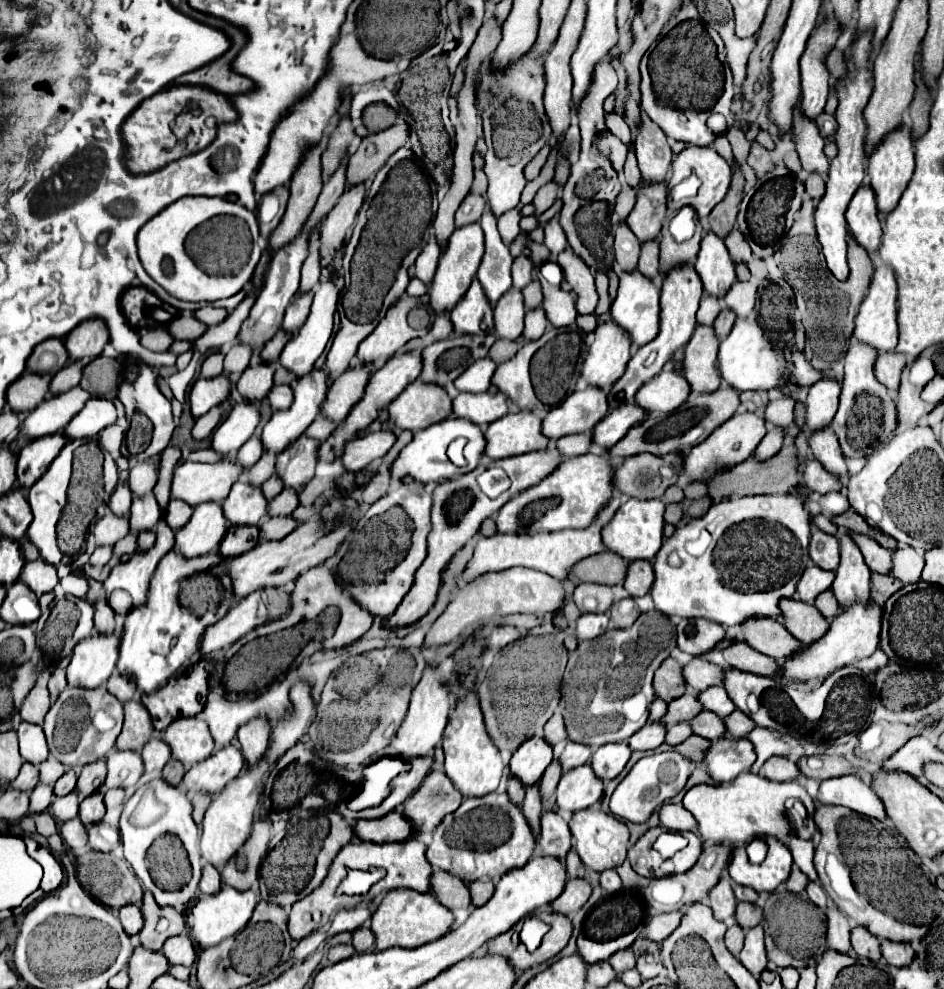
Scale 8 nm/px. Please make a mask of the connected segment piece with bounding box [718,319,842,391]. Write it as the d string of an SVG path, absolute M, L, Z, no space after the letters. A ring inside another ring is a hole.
M736 319L730 335L720 343L718 353L718 371L726 383L730 383L734 389L776 389L782 383L794 383L798 387L810 387L816 381L822 379L834 379L842 381L840 375L834 371L816 371L806 359L804 353L796 347L786 347L784 343L770 343L764 329L750 319ZM764 337L764 341L762 341Z

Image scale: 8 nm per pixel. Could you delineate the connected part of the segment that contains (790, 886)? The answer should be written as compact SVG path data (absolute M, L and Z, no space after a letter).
M794 865L792 873L790 873L788 881L786 881L786 889L792 891L792 893L802 893L806 889L806 885L808 885L808 877Z

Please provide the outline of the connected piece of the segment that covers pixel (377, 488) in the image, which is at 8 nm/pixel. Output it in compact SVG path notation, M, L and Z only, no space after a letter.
M404 430L399 434L396 443L381 459L379 468L364 489L362 488L352 492L351 496L357 502L373 504L386 495L391 479L390 467L402 448L412 440L412 437L413 433L409 430Z

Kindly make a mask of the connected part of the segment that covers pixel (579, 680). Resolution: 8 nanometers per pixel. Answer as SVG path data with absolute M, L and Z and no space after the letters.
M658 611L642 613L636 623L628 629L608 629L596 639L582 641L574 653L568 657L568 665L562 679L562 699L560 699L560 711L566 721L568 739L600 747L606 743L616 741L628 741L638 729L642 729L648 721L650 705L656 697L652 687L654 671L662 665L662 661L670 655L670 651L676 647L676 625Z

